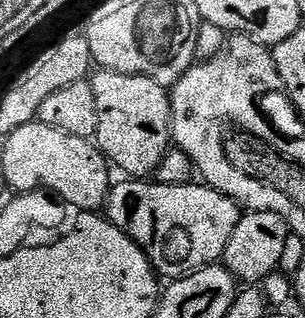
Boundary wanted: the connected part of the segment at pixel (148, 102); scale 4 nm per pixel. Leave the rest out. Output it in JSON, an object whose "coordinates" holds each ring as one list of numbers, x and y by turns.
{"coordinates":[[103,69,97,73,89,79,92,92,96,92,96,145,115,167,118,165,126,173,123,175,134,180,145,179,157,171,160,160,172,146,170,94,167,87,139,74,121,74]]}

